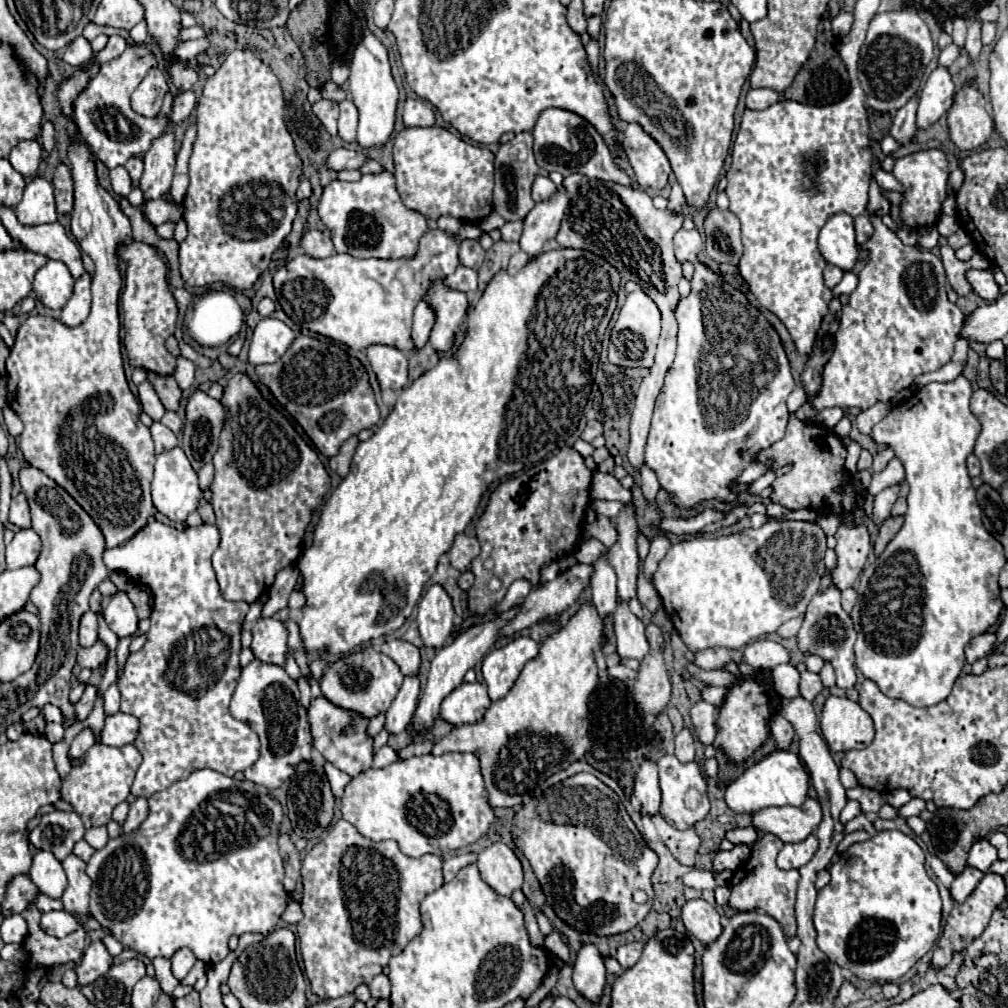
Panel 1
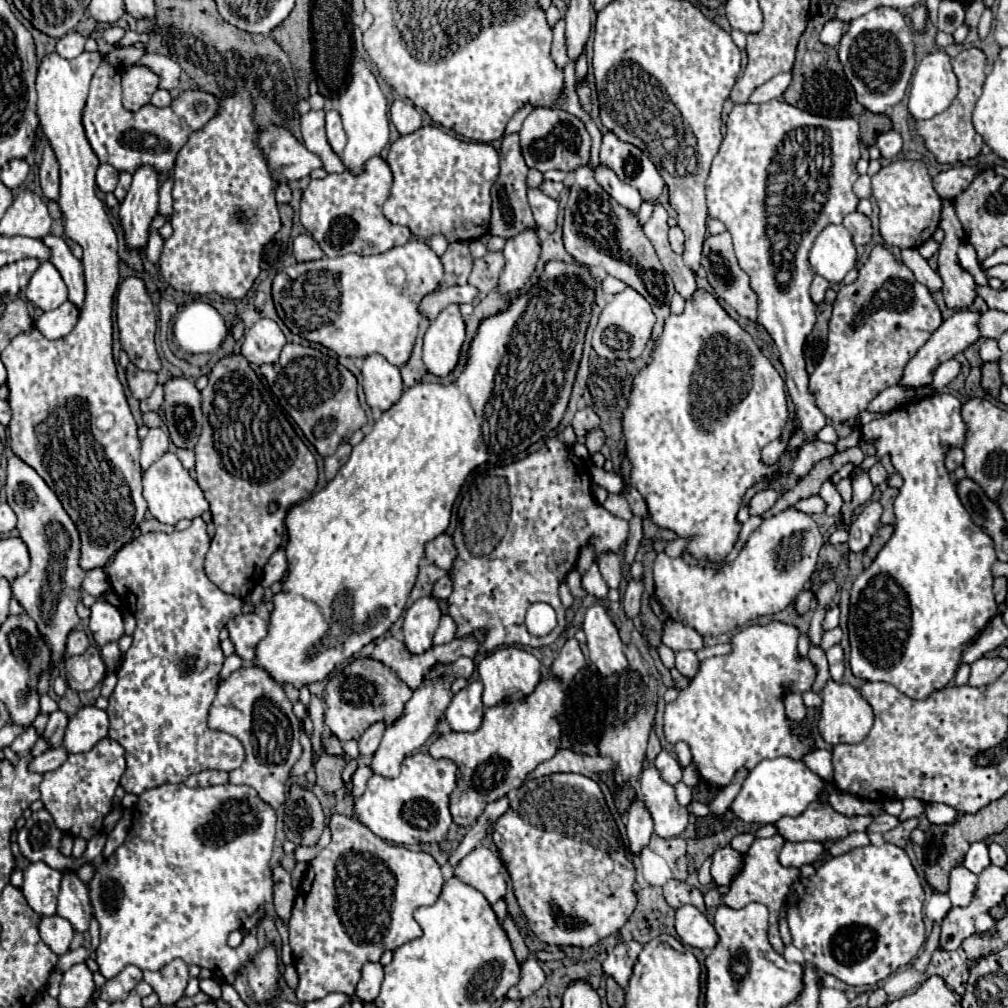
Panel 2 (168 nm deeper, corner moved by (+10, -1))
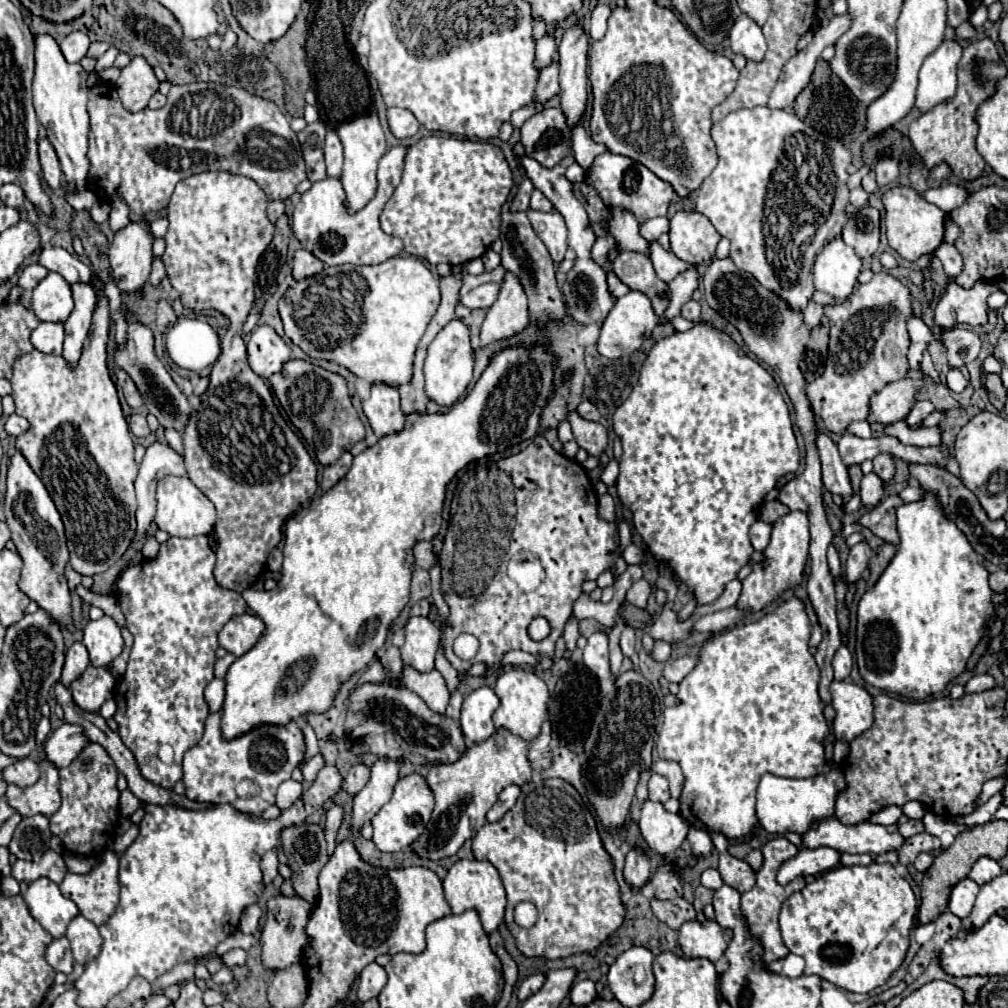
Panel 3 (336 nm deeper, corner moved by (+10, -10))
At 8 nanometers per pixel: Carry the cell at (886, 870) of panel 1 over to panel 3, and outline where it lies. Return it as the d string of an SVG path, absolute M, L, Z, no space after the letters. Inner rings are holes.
M891 864L869 866L837 866L825 874L819 874L815 882L803 890L793 892L781 906L779 924L783 942L789 952L803 956L807 966L805 974L817 974L819 978L845 988L849 992L871 992L887 982L887 978L903 962L909 946L909 930L917 914L917 900L911 886L901 878Z

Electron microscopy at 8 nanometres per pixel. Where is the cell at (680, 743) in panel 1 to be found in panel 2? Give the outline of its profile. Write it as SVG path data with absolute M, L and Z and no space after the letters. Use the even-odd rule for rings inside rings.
M667 751L659 753L653 765L659 769L661 777L663 777L667 783L671 783L671 785L679 783L681 777L683 777L683 769L681 769L681 765L679 765L679 761L677 761L677 757L675 757L673 753L667 753Z

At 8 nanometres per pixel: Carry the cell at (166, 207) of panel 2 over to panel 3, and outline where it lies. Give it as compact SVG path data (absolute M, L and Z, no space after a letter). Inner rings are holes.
M163 216L155 218L155 220L151 222L151 226L149 226L149 232L151 232L153 238L163 238L165 232L167 232L167 220L165 220Z

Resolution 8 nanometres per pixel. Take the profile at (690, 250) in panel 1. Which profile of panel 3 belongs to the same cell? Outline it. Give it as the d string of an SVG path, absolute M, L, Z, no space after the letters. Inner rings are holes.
M679 210L671 218L671 250L677 258L689 264L707 266L715 256L721 234L713 228L707 216L695 210Z

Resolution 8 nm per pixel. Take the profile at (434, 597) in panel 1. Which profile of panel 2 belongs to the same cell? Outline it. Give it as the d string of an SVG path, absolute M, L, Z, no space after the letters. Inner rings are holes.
M421 597L407 609L403 621L403 635L405 645L411 653L421 655L431 649L433 635L439 627L439 619L441 609L435 597Z

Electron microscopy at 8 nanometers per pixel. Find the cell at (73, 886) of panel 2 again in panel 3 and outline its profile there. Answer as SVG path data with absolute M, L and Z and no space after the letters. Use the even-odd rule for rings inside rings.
M81 914L69 924L67 938L71 942L75 962L79 964L87 964L101 952L101 936L97 926L83 918Z

